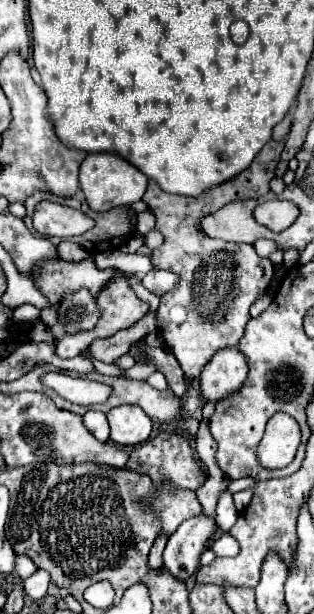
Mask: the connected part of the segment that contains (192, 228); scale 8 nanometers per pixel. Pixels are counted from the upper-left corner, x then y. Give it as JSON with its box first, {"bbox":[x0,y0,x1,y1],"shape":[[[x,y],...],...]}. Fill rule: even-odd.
{"bbox":[142,138,284,380],"shape":[[[272,138],[242,174],[202,192],[198,198],[168,194],[158,186],[158,182],[148,182],[148,190],[142,200],[154,212],[156,230],[164,236],[164,244],[152,250],[154,268],[180,274],[178,288],[160,298],[158,330],[178,358],[188,380],[200,376],[202,368],[208,364],[218,348],[236,346],[240,342],[240,338],[244,336],[244,328],[250,320],[248,310],[258,298],[262,298],[262,292],[270,288],[276,270],[268,258],[256,256],[254,248],[232,248],[230,242],[208,238],[200,230],[200,218],[216,212],[226,202],[238,198],[258,198],[266,194],[268,182],[274,178],[274,168],[280,160],[282,146],[284,140]],[[172,306],[186,308],[184,324],[176,324],[170,320],[168,312]]]}

